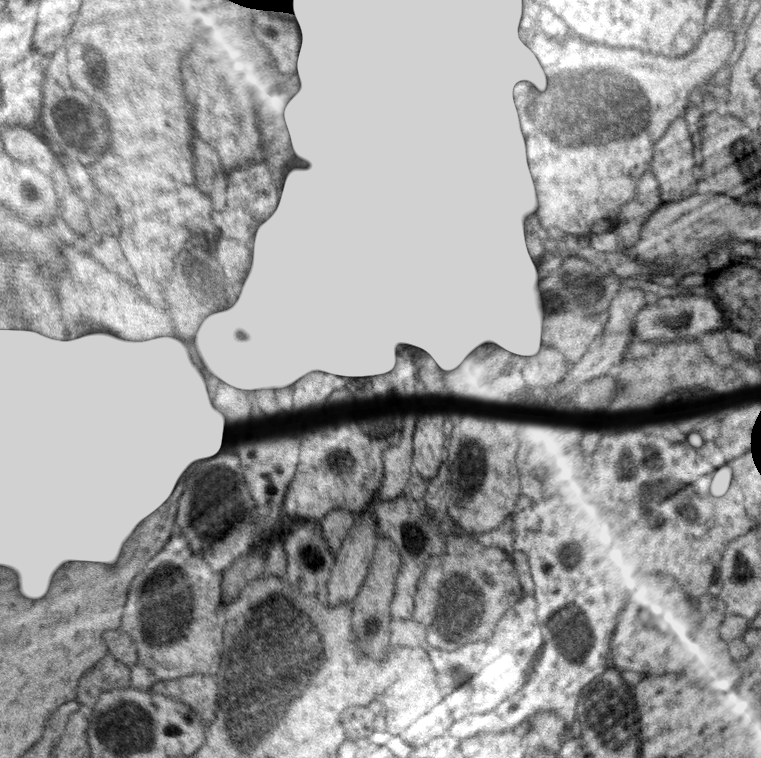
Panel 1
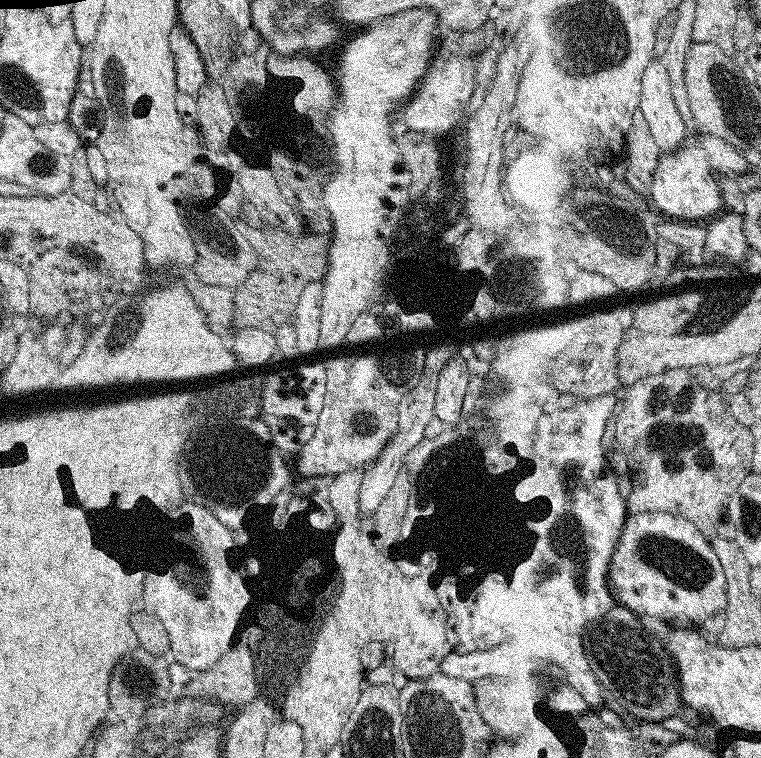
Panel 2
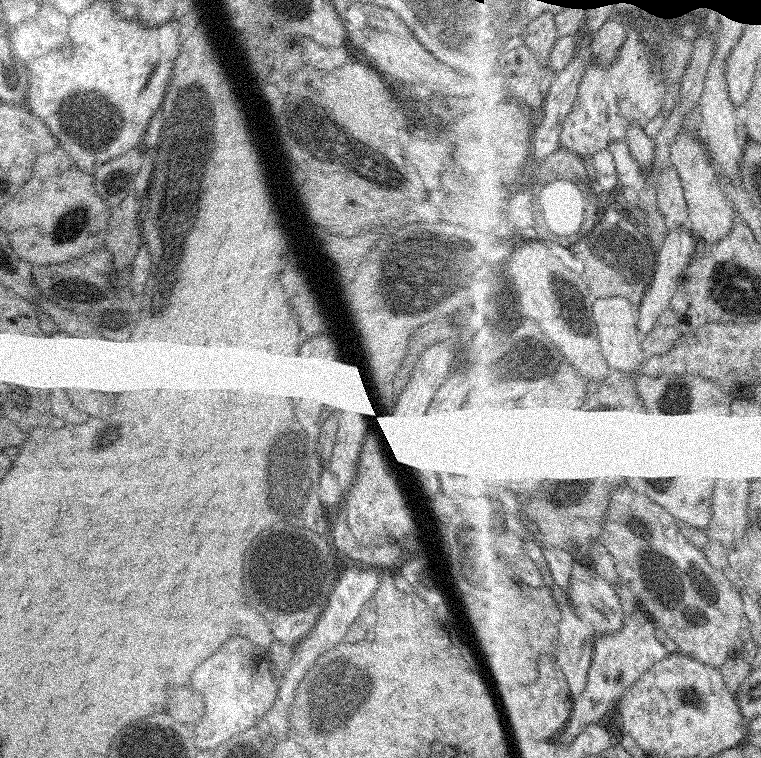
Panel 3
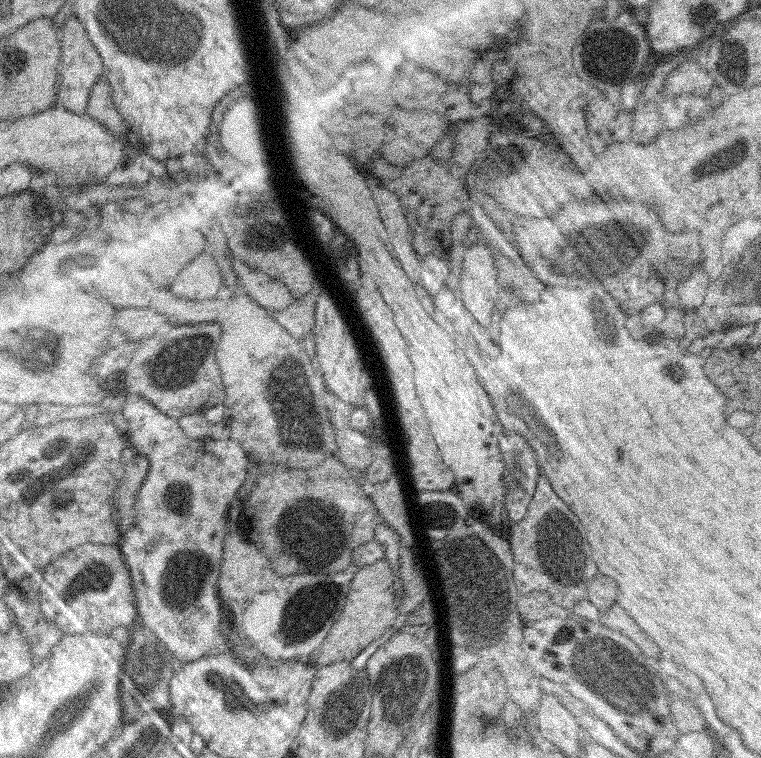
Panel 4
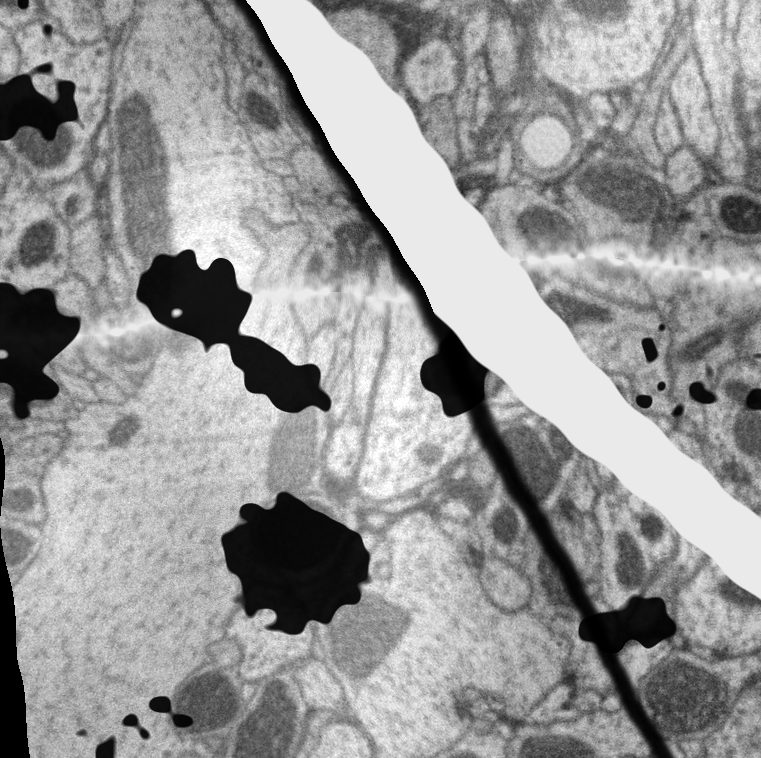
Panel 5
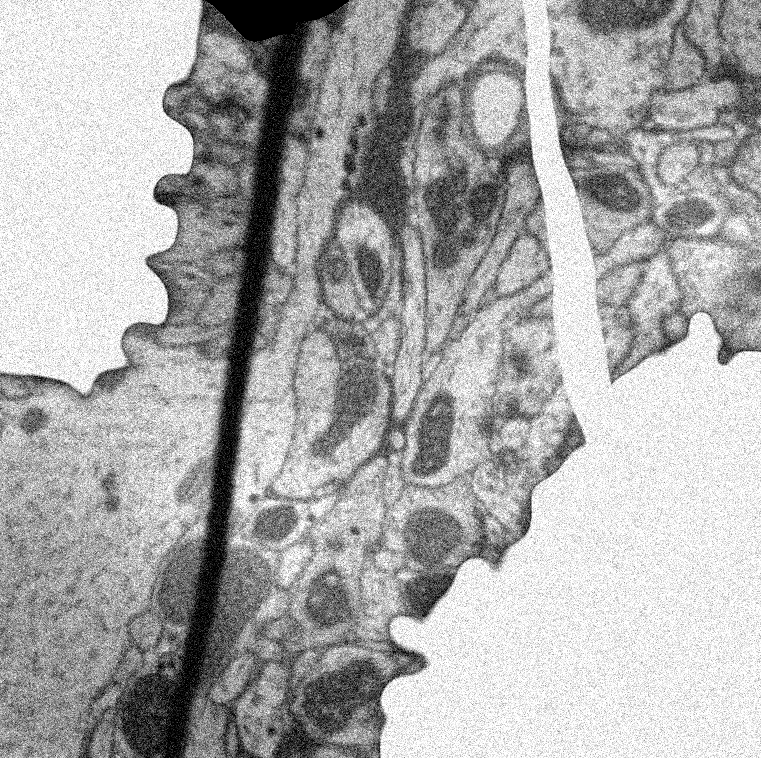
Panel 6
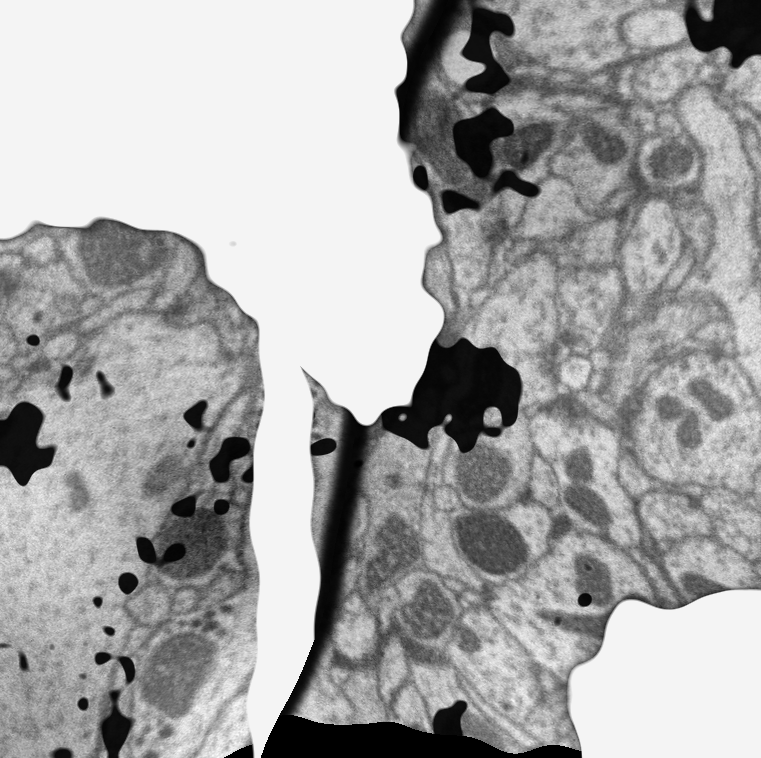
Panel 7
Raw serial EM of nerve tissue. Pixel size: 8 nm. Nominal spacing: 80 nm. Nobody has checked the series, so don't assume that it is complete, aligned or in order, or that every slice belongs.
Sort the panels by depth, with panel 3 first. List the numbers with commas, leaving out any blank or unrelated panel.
3, 5, 2, 1, 4, 6, 7

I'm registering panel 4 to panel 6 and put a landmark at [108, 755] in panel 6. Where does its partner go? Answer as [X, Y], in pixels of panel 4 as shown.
[685, 720]

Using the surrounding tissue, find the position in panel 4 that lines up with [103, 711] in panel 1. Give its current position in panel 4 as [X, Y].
[635, 669]

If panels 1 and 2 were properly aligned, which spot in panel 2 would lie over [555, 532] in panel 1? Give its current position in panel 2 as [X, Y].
[561, 443]

